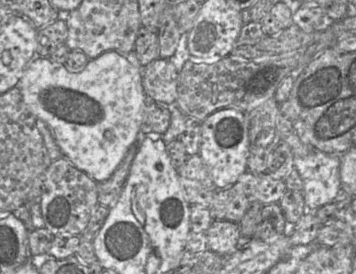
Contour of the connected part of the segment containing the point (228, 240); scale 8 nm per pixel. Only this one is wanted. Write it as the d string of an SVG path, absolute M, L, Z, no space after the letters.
M213 220L206 236L208 249L223 257L233 254L243 240L239 224L226 220Z

